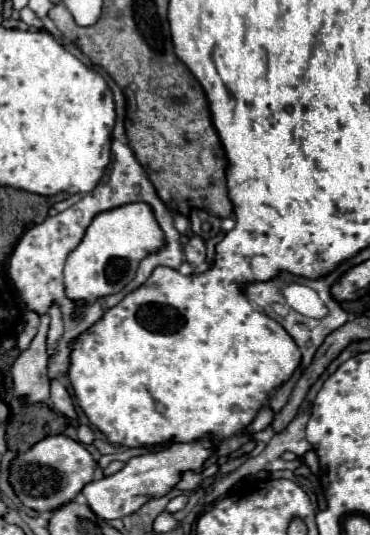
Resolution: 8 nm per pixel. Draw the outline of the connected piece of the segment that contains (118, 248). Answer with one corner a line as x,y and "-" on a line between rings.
127,203
101,211
93,217
81,243
65,261
65,295
73,301
75,311
91,305
103,295
115,295
135,277
139,263
165,247
163,229
159,227
153,209
147,203

